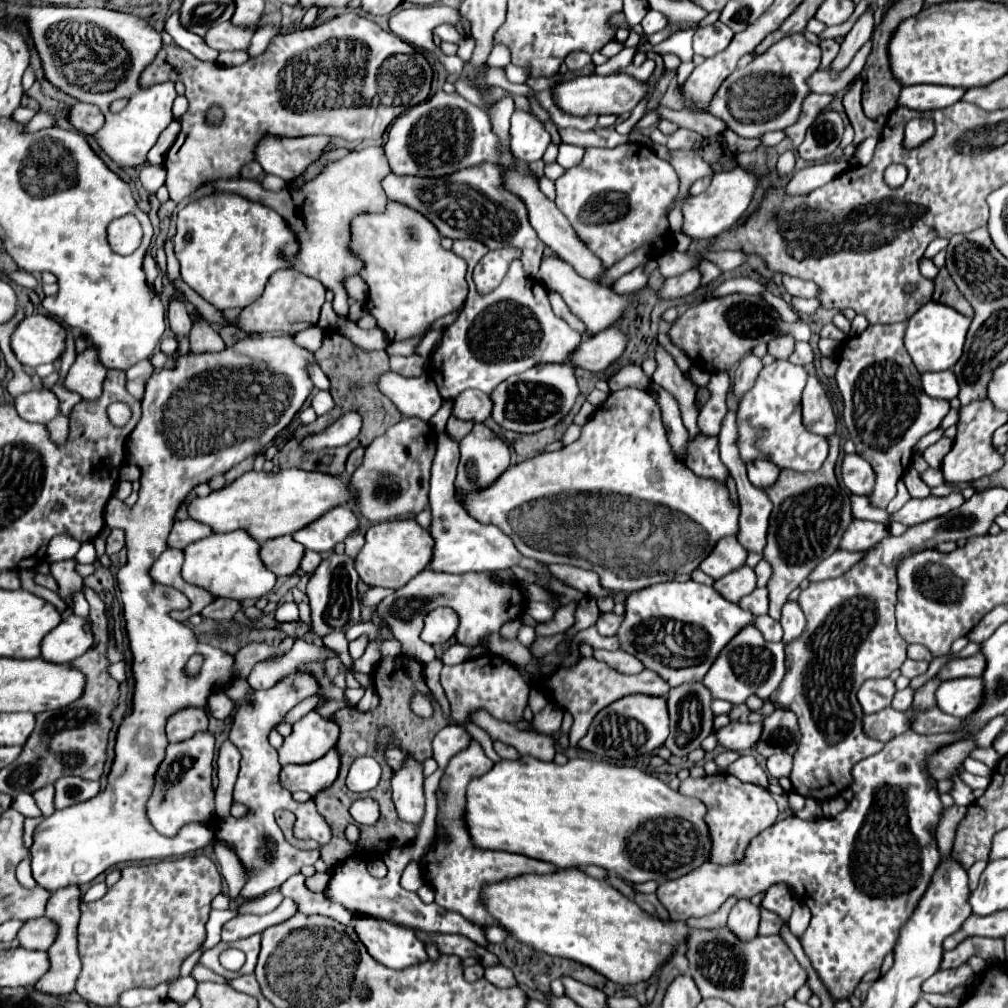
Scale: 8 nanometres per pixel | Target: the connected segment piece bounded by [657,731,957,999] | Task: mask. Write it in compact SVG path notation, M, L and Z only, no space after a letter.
M905 731L901 737L885 743L879 753L859 761L853 767L853 799L837 817L803 821L791 815L783 821L777 821L749 843L743 861L733 865L717 865L707 861L681 879L661 883L657 897L673 921L685 921L691 915L703 917L717 911L731 895L737 899L753 897L761 891L767 891L771 885L785 883L793 891L795 899L805 903L813 915L809 929L801 937L801 945L809 955L813 969L819 973L833 999L849 997L859 985L861 977L867 971L879 969L885 955L893 951L899 929L909 919L909 913L913 913L917 907L939 863L941 855L933 831L939 823L943 805L939 801L935 781L925 769L925 755L953 741L957 741L957 737L947 733L919 735L915 731Z

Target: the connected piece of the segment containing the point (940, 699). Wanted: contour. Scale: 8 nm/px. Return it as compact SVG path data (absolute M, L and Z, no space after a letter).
M963 677L943 681L937 689L937 705L943 713L955 717L973 715L985 697L985 685L981 677Z

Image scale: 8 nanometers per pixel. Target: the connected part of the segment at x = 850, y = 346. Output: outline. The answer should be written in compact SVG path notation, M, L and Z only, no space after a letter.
M907 319L893 325L869 325L861 335L849 337L841 345L837 357L837 385L843 395L843 423L857 453L871 463L877 473L877 483L869 501L873 507L887 507L895 497L897 481L905 465L911 463L917 441L937 429L951 405L945 399L927 397L921 389L921 373L917 373L905 345Z

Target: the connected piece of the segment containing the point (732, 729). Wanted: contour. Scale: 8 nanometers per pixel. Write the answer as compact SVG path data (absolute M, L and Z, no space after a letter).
M729 723L717 731L717 739L731 751L753 749L761 737L763 723Z

